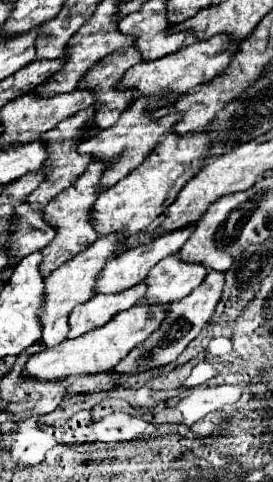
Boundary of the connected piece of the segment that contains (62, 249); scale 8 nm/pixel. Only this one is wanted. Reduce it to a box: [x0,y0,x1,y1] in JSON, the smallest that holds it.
[40,161,108,275]

